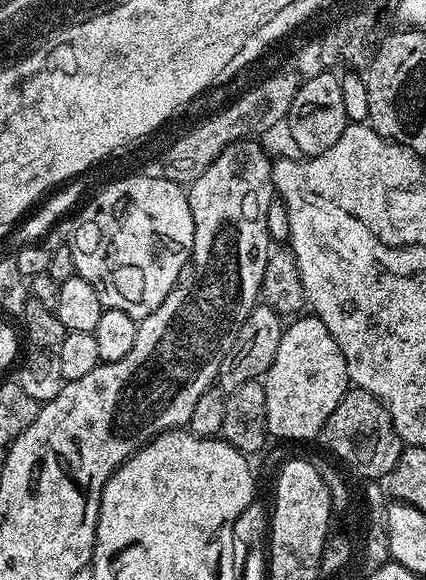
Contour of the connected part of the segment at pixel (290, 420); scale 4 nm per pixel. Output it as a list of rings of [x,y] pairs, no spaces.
[[[300,314],[291,321],[292,324],[283,329],[278,342],[278,354],[274,354],[274,362],[270,362],[268,371],[262,377],[266,390],[266,426],[269,437],[277,436],[280,440],[312,440],[319,437],[324,430],[325,422],[334,414],[334,406],[342,402],[345,392],[350,387],[346,358],[342,358],[342,350],[338,350],[338,342],[326,330],[326,326],[314,314]]]

